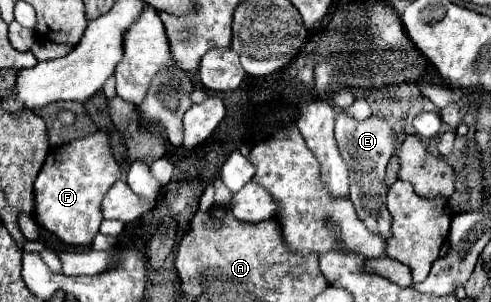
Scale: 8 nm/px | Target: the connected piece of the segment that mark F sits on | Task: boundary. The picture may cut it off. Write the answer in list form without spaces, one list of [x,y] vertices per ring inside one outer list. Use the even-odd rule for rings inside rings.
[[[102,131],[62,147],[52,147],[34,183],[34,217],[40,227],[64,243],[76,247],[90,245],[102,223],[102,199],[120,177],[122,173],[112,155],[108,135]]]

